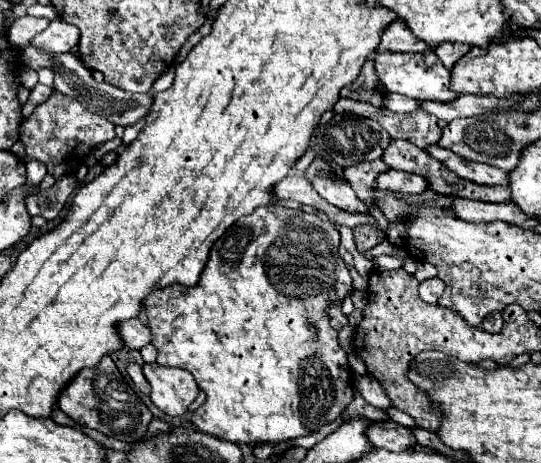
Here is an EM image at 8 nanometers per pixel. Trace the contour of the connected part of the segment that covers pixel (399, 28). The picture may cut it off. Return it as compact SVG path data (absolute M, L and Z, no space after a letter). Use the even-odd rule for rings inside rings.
M395 20L383 30L377 52L425 52L425 44L411 34L403 20Z

